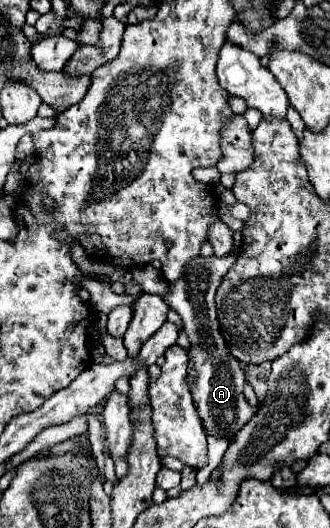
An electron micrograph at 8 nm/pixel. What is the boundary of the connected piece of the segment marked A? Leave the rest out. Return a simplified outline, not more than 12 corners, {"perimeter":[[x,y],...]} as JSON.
{"perimeter":[[194,257],[166,303],[190,337],[204,429],[232,439],[256,407],[214,295],[236,263]]}

